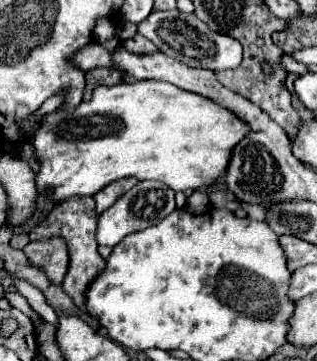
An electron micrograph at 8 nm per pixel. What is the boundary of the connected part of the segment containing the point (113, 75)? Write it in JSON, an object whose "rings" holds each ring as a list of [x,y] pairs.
{"rings":[[[95,67],[95,69],[85,73],[85,79],[87,79],[87,85],[85,85],[85,91],[83,91],[83,101],[89,101],[89,97],[93,95],[93,89],[97,85],[123,83],[123,75],[117,73],[113,67]]]}

